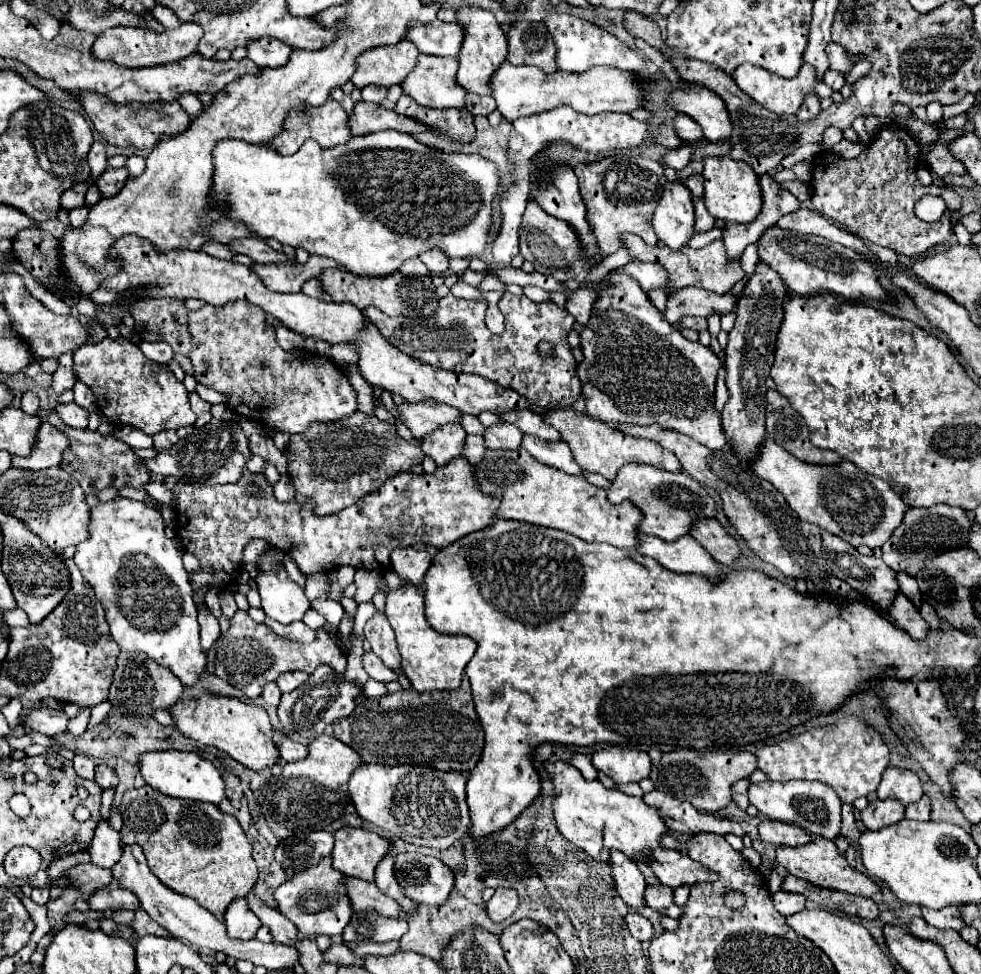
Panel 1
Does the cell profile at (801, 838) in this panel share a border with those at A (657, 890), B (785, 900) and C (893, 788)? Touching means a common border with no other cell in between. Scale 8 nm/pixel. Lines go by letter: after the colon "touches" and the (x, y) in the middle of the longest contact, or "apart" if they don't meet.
A: apart
B: apart
C: apart

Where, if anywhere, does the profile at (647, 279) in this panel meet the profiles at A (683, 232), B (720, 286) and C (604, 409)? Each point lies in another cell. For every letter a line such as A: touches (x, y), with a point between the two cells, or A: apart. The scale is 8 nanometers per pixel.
A: apart
B: touches (661, 266)
C: touches (633, 278)

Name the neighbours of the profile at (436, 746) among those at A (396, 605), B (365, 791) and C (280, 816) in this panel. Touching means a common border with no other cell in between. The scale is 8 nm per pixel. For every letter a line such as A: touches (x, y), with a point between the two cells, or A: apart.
A: touches (438, 689)
B: touches (413, 764)
C: touches (348, 746)

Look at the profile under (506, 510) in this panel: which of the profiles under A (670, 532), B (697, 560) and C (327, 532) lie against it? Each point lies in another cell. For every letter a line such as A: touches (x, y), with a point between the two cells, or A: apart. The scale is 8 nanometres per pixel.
A: touches (631, 502)
B: touches (637, 540)
C: touches (483, 492)

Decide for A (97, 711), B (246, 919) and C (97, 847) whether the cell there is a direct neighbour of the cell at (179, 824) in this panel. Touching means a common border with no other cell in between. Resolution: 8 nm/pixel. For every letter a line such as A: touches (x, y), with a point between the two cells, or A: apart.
A: apart
B: touches (229, 904)
C: touches (120, 839)

